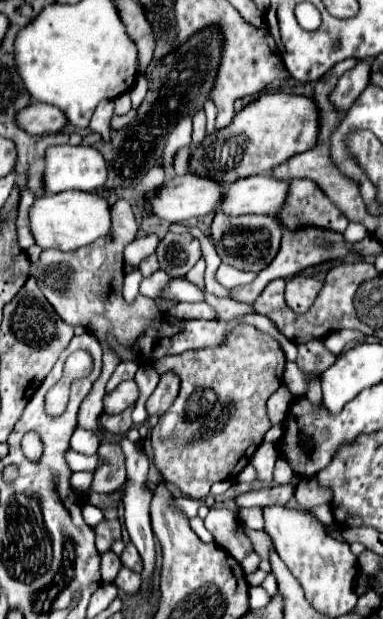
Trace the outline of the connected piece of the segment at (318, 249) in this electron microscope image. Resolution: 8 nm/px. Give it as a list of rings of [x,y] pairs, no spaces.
[[[284,227],[282,229],[282,245],[280,245],[280,251],[278,255],[274,257],[274,261],[262,269],[258,273],[258,277],[248,283],[248,285],[242,285],[242,287],[236,287],[232,289],[232,295],[236,301],[240,303],[254,303],[256,297],[264,291],[264,287],[274,281],[274,279],[290,279],[294,277],[296,273],[308,269],[308,267],[314,267],[314,265],[322,265],[322,263],[328,263],[328,261],[340,261],[340,259],[346,259],[350,255],[350,245],[346,243],[344,235],[342,233],[336,233],[336,231],[328,231],[328,229],[320,229],[320,227],[298,227],[298,229],[288,229]]]

